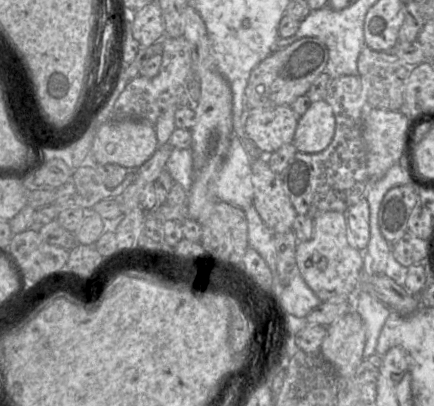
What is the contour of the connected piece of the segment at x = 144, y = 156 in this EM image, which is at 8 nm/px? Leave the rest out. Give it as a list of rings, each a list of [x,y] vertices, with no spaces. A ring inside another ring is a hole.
[[[110,120],[102,124],[93,141],[92,157],[99,163],[112,163],[139,169],[159,148],[154,125],[142,120]]]

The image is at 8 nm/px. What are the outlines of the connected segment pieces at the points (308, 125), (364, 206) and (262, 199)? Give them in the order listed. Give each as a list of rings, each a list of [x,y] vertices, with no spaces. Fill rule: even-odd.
[[[325,100],[312,102],[299,117],[293,144],[297,151],[319,153],[331,143],[335,133],[335,115]]]
[[[365,197],[350,206],[345,212],[348,240],[352,247],[365,251],[370,239],[369,204]]]
[[[266,159],[252,160],[252,184],[254,206],[267,227],[274,233],[291,231],[298,214],[284,189],[281,174],[274,172]]]

